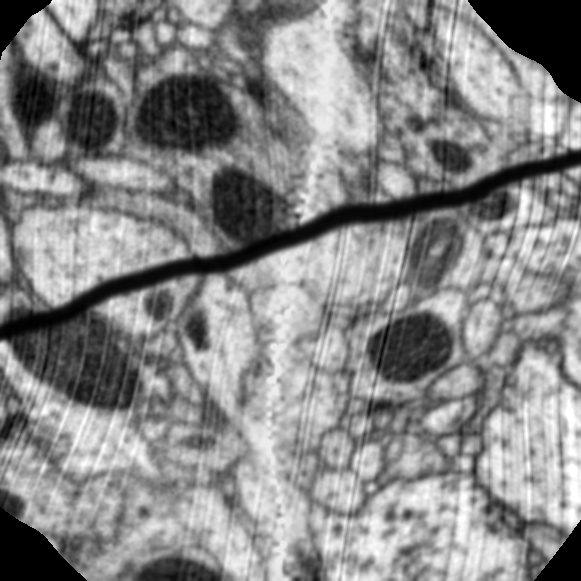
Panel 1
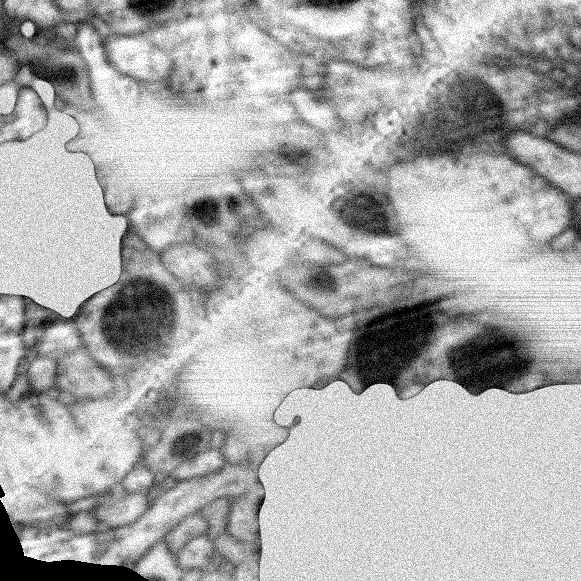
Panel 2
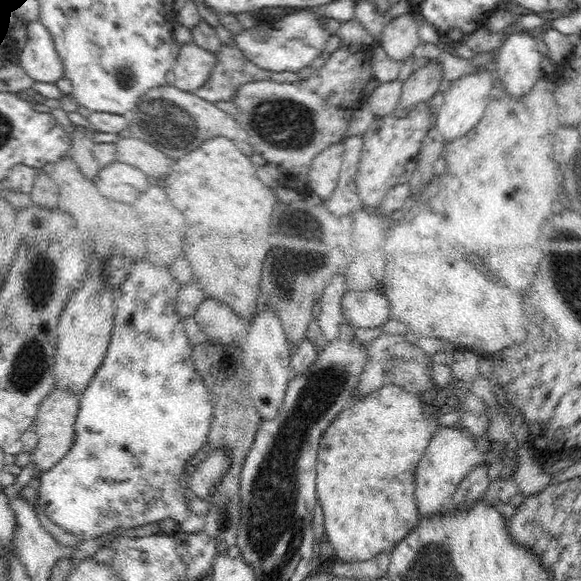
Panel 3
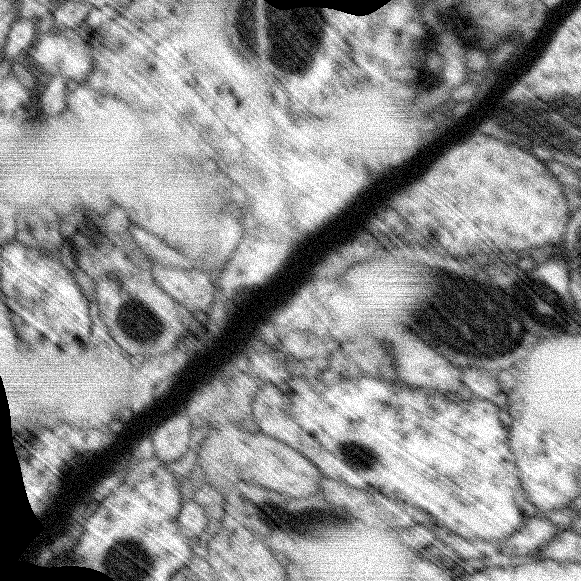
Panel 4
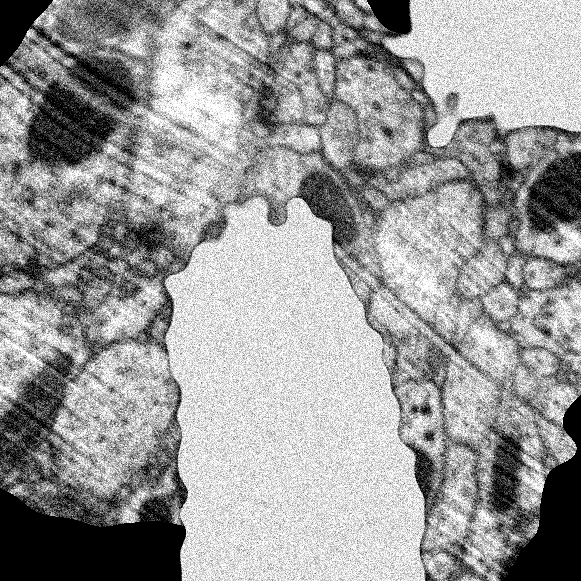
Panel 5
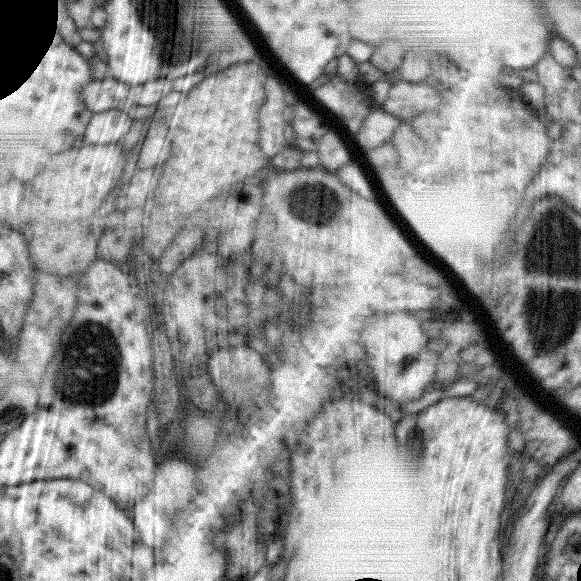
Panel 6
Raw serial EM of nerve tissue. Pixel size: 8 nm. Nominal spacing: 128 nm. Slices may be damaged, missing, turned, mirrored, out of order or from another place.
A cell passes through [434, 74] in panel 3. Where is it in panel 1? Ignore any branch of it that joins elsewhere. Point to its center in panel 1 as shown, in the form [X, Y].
[335, 449]

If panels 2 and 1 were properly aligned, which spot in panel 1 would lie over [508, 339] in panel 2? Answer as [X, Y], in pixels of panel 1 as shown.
[159, 119]

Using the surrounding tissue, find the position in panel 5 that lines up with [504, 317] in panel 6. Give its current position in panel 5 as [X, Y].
[117, 152]

